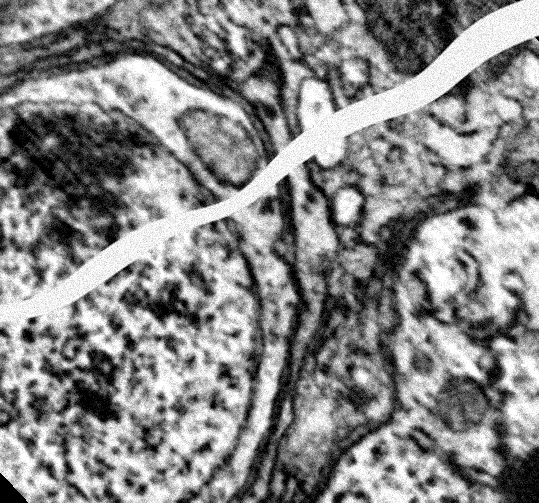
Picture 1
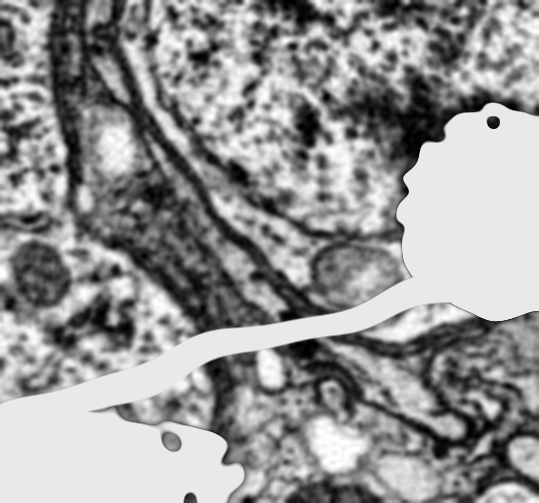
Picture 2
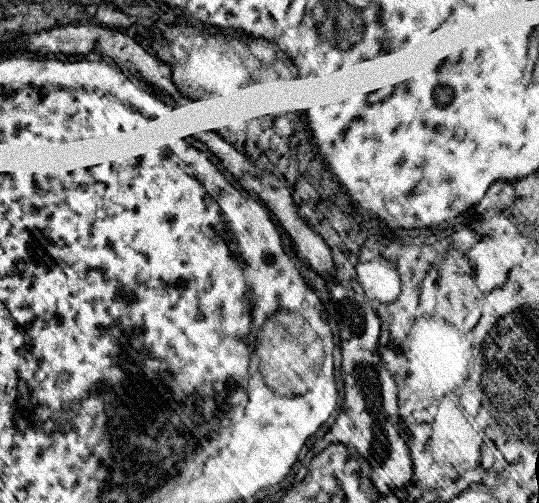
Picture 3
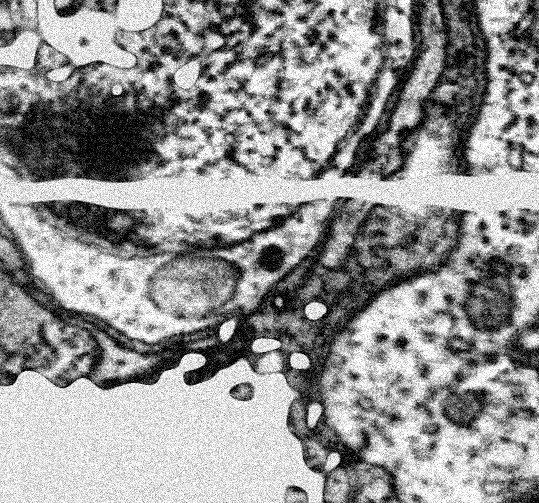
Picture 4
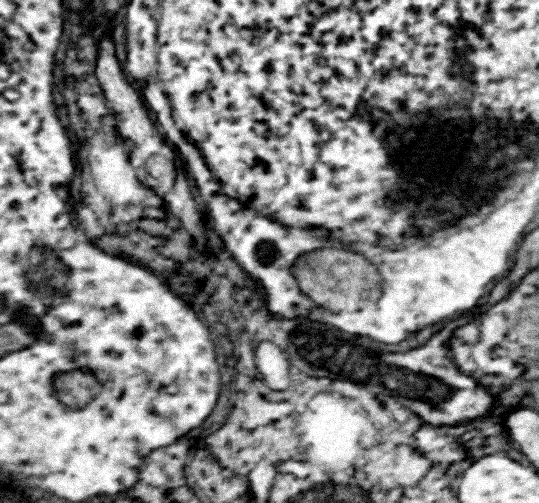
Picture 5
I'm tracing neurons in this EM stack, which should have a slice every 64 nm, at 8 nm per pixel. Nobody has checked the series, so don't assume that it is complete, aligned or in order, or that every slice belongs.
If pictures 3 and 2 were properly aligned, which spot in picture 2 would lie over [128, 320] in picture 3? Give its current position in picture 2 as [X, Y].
[346, 101]

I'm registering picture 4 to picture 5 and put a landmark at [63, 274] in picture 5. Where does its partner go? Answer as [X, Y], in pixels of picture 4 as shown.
[473, 293]

